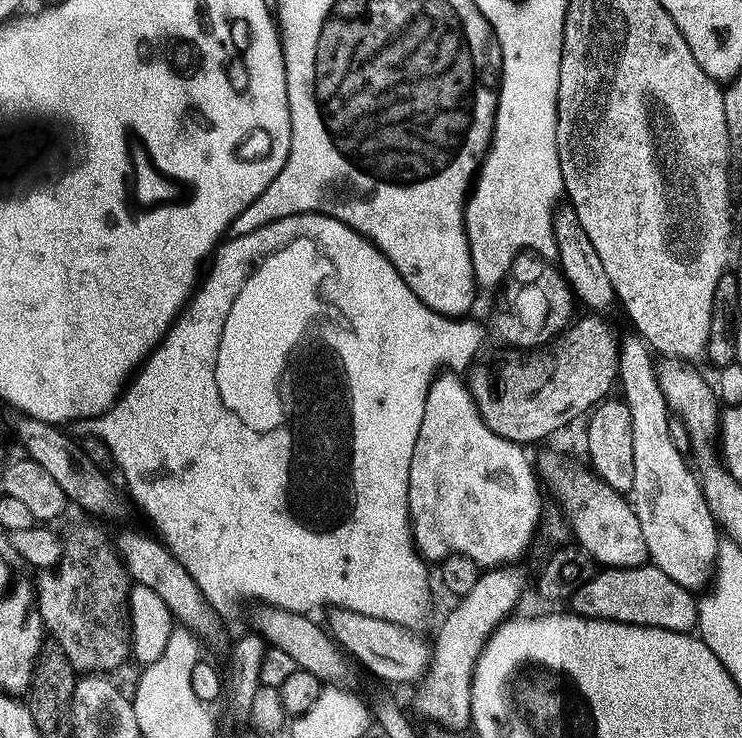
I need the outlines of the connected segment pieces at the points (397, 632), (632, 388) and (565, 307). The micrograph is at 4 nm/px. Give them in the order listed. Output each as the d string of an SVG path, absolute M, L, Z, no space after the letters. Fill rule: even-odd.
M333 605L326 611L324 624L329 636L372 675L386 682L412 684L426 673L431 660L431 647L415 631L400 627L397 623L386 622L385 619L370 618L369 615L359 614L340 605Z
M638 334L631 335L628 337L625 335L620 341L618 377L618 388L624 391L622 399L630 410L630 422L634 430L634 486L630 493L630 503L642 526L642 534L646 537L649 561L655 564L658 570L662 570L662 574L674 578L678 586L689 590L697 590L696 588L700 587L703 589L713 579L716 555L722 538L718 533L717 522L712 516L704 492L700 489L697 473L693 471L690 464L688 469L688 464L684 461L685 453L680 452L678 446L674 446L674 438L670 438L670 422L668 421L670 409L662 394L662 386L658 386L657 361L654 359L654 353L642 337Z
M524 254L519 257L518 268L519 264L520 289L505 298L504 312L496 316L496 332L506 343L516 347L513 349L532 350L547 345L569 327L574 295L555 263L535 254Z

